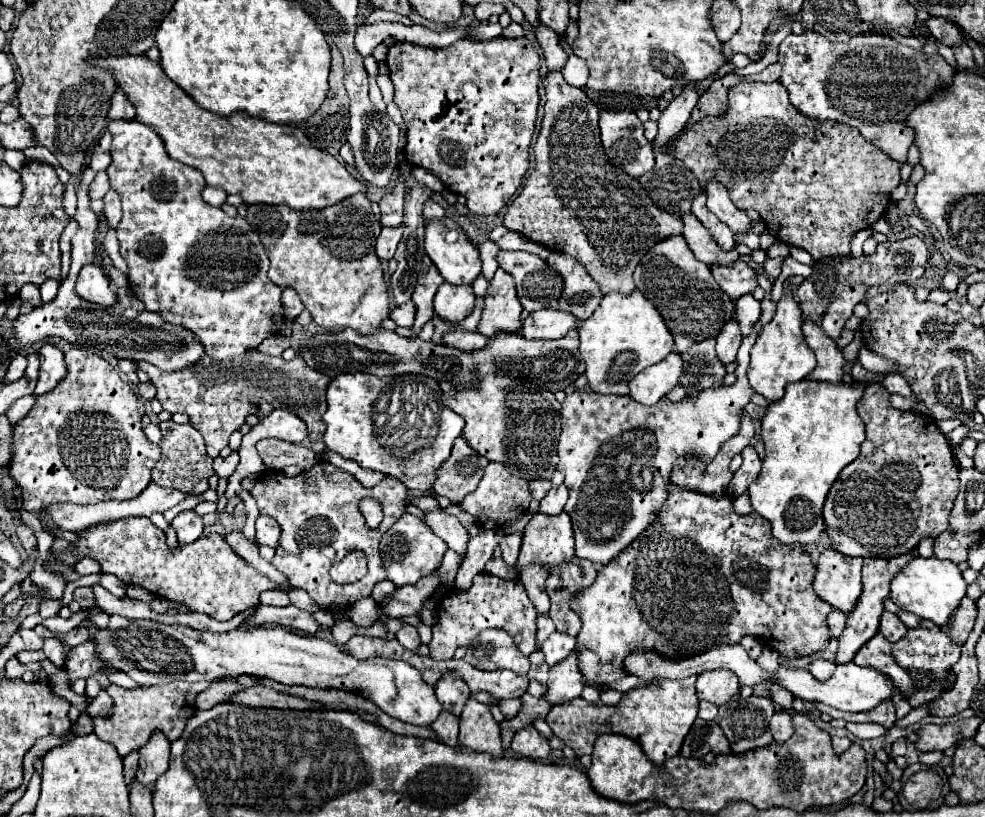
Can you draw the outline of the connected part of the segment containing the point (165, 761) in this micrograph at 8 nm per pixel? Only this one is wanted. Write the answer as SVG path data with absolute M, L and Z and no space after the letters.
M157 732L139 750L137 782L153 792L153 782L167 770L167 766L169 766L169 740L161 736L161 732Z

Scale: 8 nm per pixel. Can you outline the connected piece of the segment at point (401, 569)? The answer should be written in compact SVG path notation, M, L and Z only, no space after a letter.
M403 514L383 536L379 544L381 562L387 572L387 580L391 580L395 586L407 586L417 584L423 576L429 576L429 572L435 572L443 560L447 546L439 536L433 536L431 528L413 514Z

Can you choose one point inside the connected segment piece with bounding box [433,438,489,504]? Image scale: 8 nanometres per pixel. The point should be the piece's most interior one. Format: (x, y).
(460, 475)

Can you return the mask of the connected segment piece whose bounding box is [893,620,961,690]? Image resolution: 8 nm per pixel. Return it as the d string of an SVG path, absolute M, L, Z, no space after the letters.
M921 620L919 626L909 628L909 632L899 642L893 644L893 658L897 660L897 664L903 670L927 674L927 676L935 678L935 682L941 682L943 690L953 688L953 684L949 682L949 674L960 655L961 645L953 642L945 632L941 632L941 628L937 624L933 624L929 620Z

